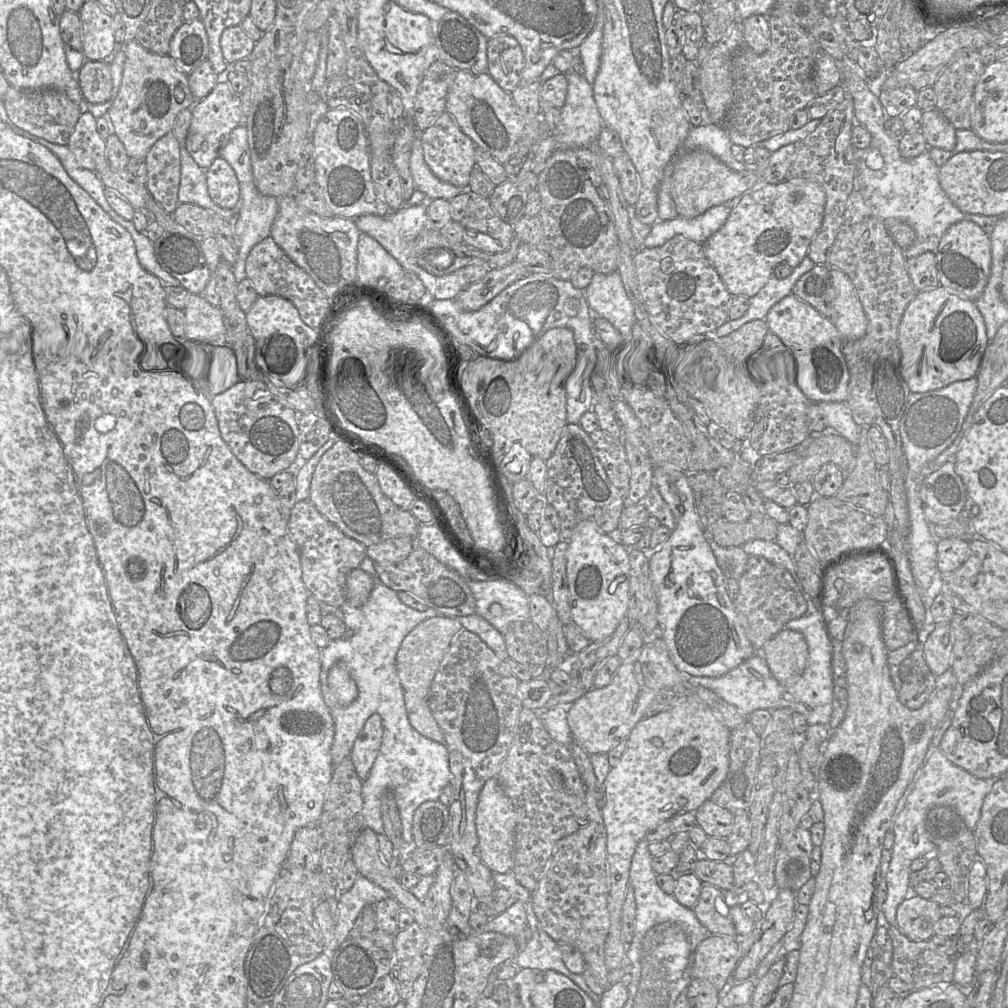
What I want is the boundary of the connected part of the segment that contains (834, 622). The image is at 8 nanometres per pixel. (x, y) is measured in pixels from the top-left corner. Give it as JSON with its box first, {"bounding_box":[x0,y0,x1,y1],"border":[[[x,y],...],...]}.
{"bounding_box":[820,550,898,640],"border":[[[881,550],[846,555],[826,568],[825,578],[823,604],[820,610],[823,611],[831,640],[839,640],[839,617],[838,613],[828,606],[851,609],[863,599],[872,599],[879,603],[886,603],[893,598],[898,599],[889,560]]]}

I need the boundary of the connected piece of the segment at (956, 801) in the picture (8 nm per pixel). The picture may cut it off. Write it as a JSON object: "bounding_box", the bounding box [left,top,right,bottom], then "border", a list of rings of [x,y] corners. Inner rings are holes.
{"bounding_box":[882,749,996,926],"border":[[[940,749],[929,756],[925,766],[916,773],[914,787],[907,797],[906,804],[898,815],[893,815],[891,826],[894,833],[894,844],[886,876],[887,897],[882,905],[882,911],[891,926],[897,925],[897,909],[910,894],[911,863],[918,857],[930,857],[936,854],[936,847],[930,840],[925,826],[928,810],[938,805],[950,806],[957,811],[969,829],[975,830],[984,798],[991,791],[995,781],[996,778],[975,777],[953,764]]]}

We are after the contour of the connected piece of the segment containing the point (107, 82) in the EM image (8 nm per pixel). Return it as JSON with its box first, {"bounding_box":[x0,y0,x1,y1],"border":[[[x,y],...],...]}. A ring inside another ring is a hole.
{"bounding_box":[77,60,112,103],"border":[[[87,60],[77,72],[83,98],[89,103],[106,102],[112,91],[112,76],[108,61]]]}

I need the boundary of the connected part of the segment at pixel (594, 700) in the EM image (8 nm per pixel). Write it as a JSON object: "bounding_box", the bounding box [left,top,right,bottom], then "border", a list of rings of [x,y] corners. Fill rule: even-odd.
{"bounding_box":[567,638,690,755],"border":[[[663,638],[644,644],[636,660],[620,665],[608,686],[592,688],[570,706],[567,720],[574,741],[589,755],[607,755],[619,743],[627,741],[661,690],[689,681],[690,677],[690,674],[676,668]]]}

